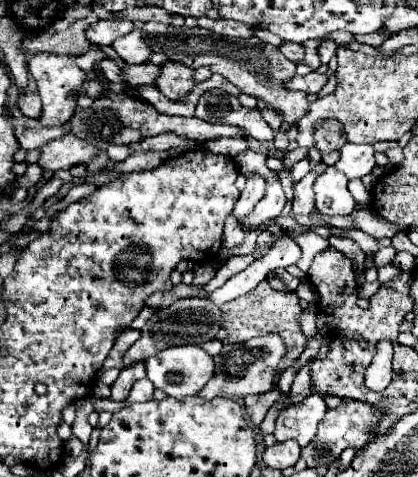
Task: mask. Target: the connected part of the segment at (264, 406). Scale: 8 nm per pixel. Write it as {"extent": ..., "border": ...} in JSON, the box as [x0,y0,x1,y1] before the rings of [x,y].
{"extent":[243,388,279,426],"border":[[[273,388],[265,394],[259,394],[259,396],[245,396],[243,398],[243,404],[245,404],[245,410],[247,410],[247,420],[251,422],[251,426],[259,426],[267,414],[267,410],[277,402],[279,398],[279,390]]]}

